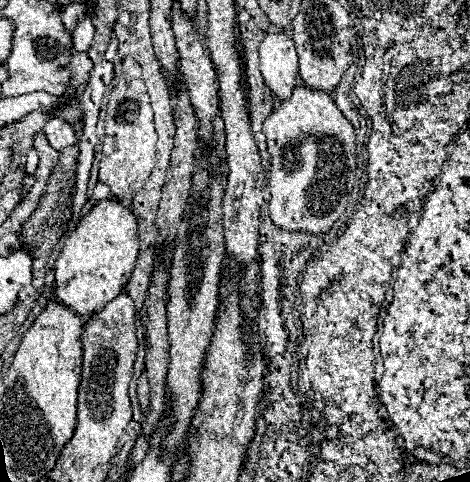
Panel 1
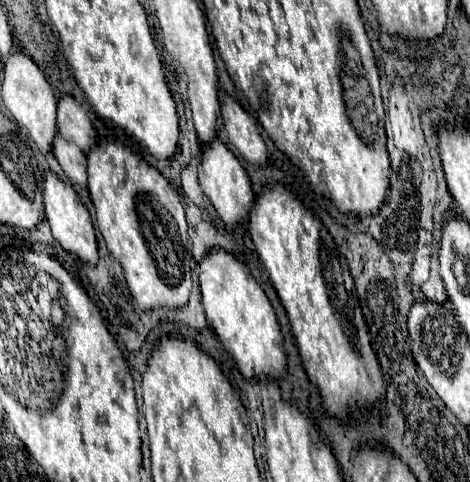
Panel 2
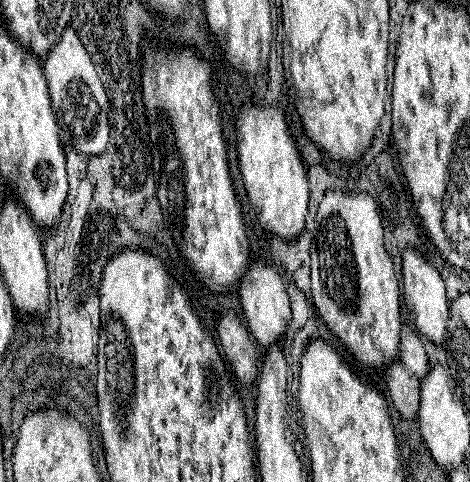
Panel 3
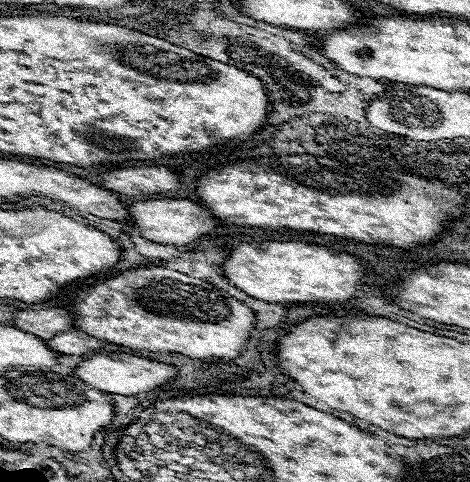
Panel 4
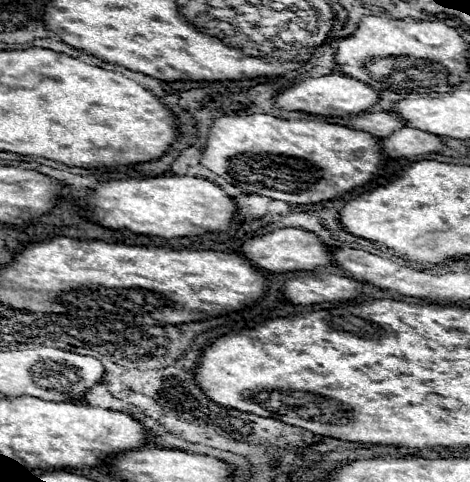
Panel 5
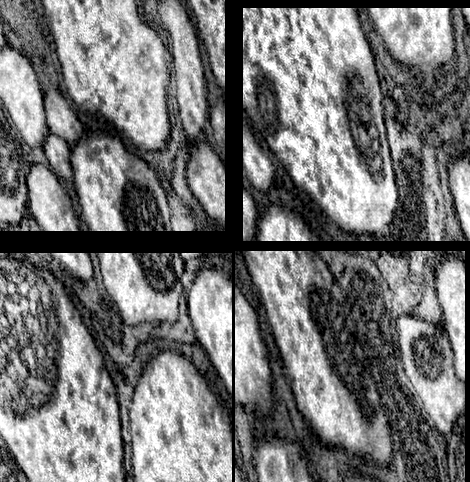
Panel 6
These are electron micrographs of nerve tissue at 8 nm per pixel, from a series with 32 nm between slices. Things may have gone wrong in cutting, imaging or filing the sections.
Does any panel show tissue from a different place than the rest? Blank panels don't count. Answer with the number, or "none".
1

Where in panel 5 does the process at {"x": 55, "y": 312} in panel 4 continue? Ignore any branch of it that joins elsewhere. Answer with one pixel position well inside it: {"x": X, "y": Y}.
{"x": 407, "y": 141}

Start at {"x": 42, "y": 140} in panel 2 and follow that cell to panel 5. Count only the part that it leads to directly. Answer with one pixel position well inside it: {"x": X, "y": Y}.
{"x": 460, "y": 115}

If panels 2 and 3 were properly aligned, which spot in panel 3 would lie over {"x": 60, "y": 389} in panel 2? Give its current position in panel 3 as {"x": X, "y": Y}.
{"x": 463, "y": 132}

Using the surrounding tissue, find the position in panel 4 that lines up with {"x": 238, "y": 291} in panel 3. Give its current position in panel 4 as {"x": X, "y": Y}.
{"x": 189, "y": 198}

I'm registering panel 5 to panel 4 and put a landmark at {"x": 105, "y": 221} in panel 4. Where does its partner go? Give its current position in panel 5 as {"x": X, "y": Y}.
{"x": 358, "y": 247}

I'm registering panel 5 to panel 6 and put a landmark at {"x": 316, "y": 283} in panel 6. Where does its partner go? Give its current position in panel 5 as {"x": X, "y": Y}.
{"x": 168, "y": 306}

